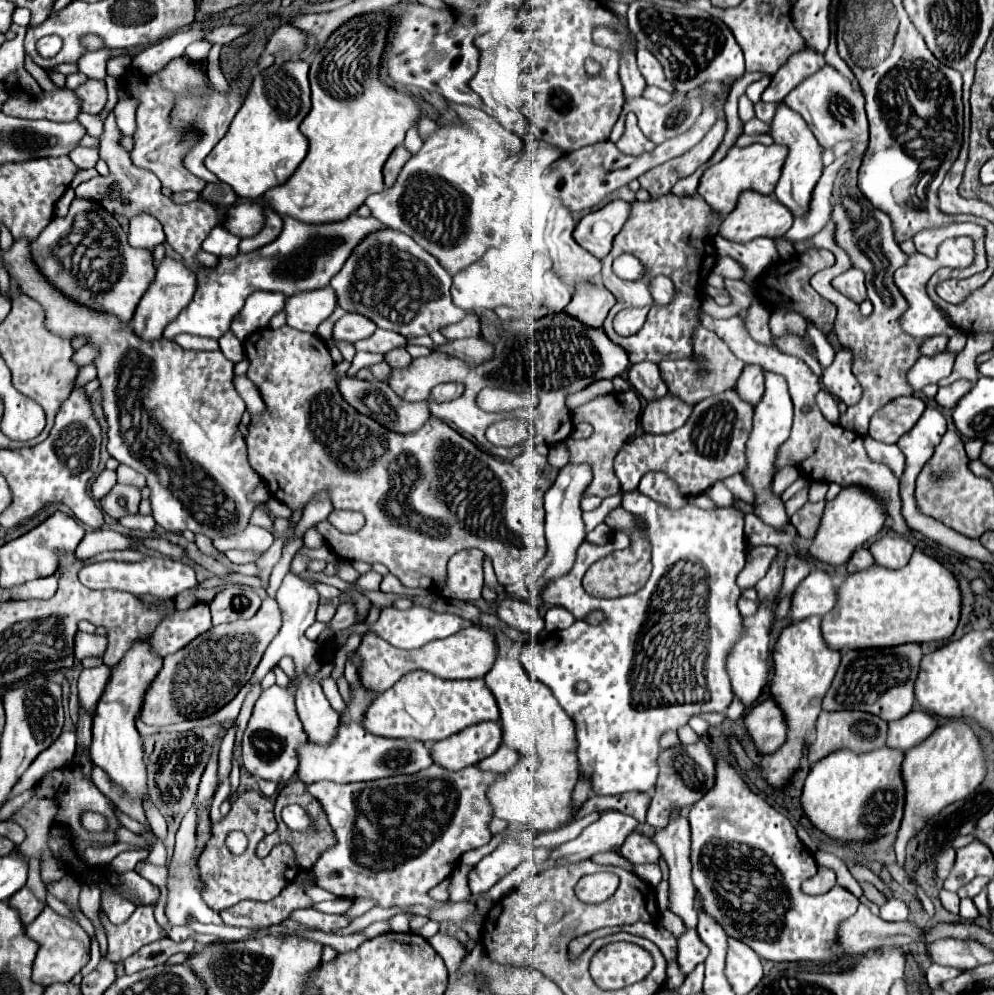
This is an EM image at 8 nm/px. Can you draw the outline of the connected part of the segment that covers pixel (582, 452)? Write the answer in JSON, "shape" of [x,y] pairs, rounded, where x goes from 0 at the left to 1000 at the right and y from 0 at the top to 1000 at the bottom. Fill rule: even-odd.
{"shape":[[[631,393],[631,395],[615,395],[609,399],[603,399],[582,411],[574,414],[574,419],[578,423],[593,423],[597,427],[597,437],[593,441],[570,441],[570,449],[574,449],[574,465],[591,465],[595,467],[597,473],[597,481],[591,487],[591,493],[587,493],[587,499],[591,497],[601,497],[601,499],[613,499],[625,493],[625,487],[617,475],[617,459],[621,457],[623,449],[627,449],[627,445],[631,445],[631,441],[635,441],[641,433],[641,425],[643,425],[643,415],[645,415],[645,405],[641,401],[643,397],[639,393]]]}

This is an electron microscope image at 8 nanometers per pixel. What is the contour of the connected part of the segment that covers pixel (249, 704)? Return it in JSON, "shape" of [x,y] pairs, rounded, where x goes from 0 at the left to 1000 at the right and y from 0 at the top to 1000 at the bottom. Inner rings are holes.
{"shape":[[[258,686],[247,699],[244,709],[242,711],[241,717],[237,723],[239,733],[237,737],[236,748],[239,748],[243,745],[244,737],[253,721],[255,711],[260,701],[262,699],[263,695],[264,693],[262,686]]]}

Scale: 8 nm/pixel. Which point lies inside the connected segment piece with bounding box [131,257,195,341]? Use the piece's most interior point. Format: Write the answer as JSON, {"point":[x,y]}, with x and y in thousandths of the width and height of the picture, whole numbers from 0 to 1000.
{"point":[174,288]}

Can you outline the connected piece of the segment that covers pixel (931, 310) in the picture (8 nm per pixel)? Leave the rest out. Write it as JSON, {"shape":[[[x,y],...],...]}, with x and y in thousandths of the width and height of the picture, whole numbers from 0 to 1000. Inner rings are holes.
{"shape":[[[919,254],[914,256],[912,264],[908,268],[904,268],[898,276],[900,286],[904,288],[904,292],[908,294],[908,298],[912,301],[914,309],[912,313],[906,317],[906,329],[908,335],[916,337],[916,339],[925,339],[925,341],[937,341],[941,337],[949,337],[949,339],[959,339],[959,337],[969,337],[969,333],[965,333],[961,329],[961,325],[957,325],[957,321],[948,311],[946,311],[933,296],[932,285],[936,278],[947,268],[945,260],[935,260],[927,254]]]}

